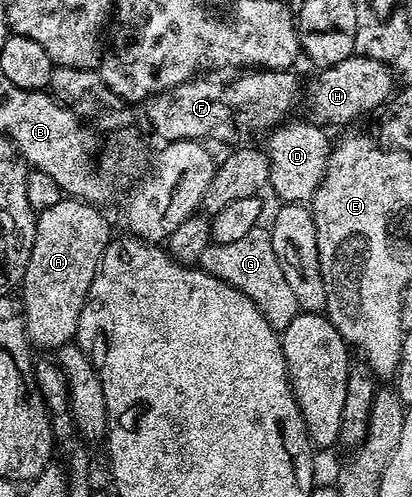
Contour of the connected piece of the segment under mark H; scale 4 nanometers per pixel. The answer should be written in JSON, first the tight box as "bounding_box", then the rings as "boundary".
{"bounding_box":[307,55,394,124],"boundary":[[[350,55],[334,66],[317,71],[316,81],[308,88],[307,114],[316,124],[348,124],[363,112],[372,112],[384,99],[393,95],[394,77],[391,70],[380,60]]]}

